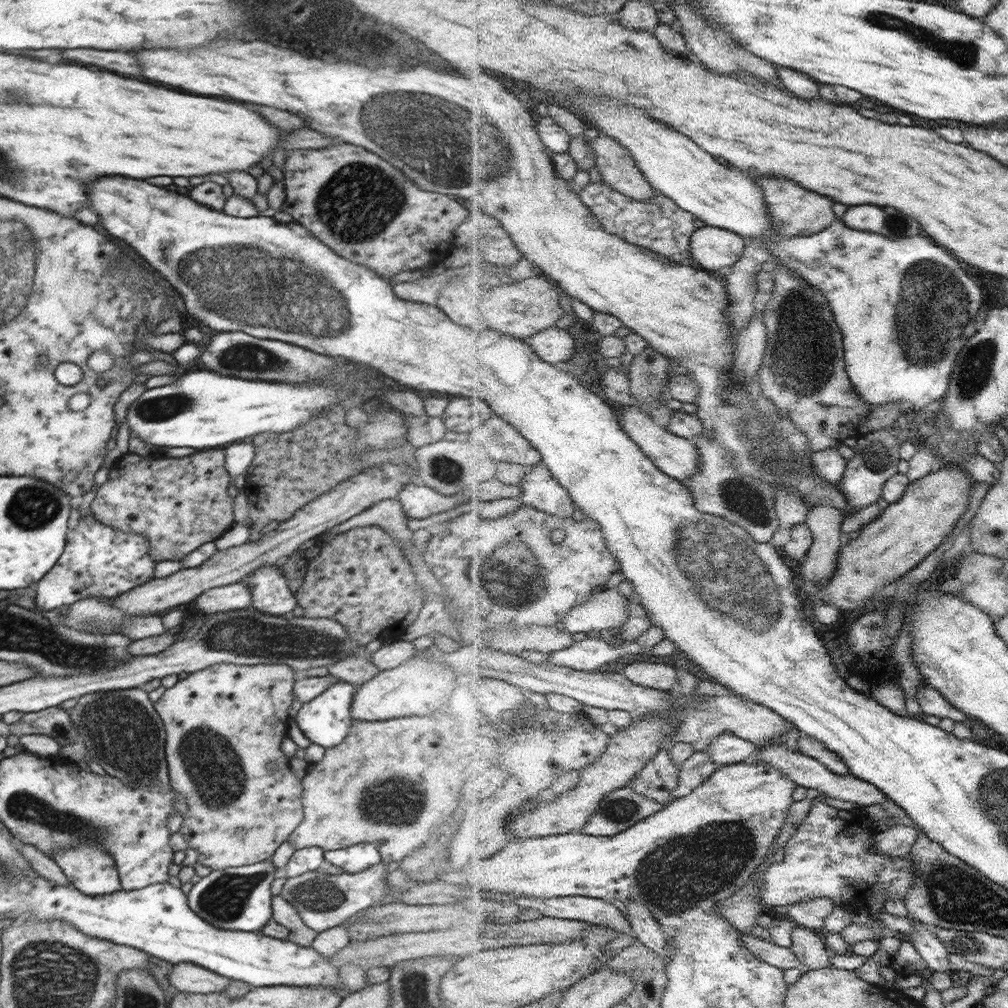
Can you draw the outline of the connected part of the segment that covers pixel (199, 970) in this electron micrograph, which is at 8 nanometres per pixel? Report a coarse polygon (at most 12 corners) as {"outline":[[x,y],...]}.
{"outline":[[191,962],[169,971],[171,986],[194,994],[221,992],[233,981]]}

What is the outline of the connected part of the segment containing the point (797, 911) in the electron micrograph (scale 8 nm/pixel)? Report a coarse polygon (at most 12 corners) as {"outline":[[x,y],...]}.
{"outline":[[815,898],[789,906],[790,918],[825,932],[836,902]]}

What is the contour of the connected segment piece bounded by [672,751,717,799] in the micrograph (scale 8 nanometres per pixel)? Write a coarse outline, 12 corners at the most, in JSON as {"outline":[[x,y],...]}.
{"outline":[[708,751],[697,752],[681,768],[680,787],[672,793],[684,798],[716,772]]}

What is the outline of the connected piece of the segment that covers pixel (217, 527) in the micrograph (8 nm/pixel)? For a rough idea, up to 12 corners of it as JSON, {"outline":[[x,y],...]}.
{"outline":[[223,448],[126,454],[90,514],[180,561],[234,526]]}

